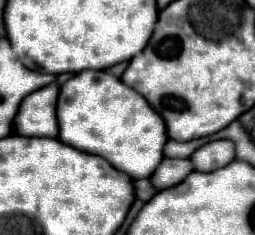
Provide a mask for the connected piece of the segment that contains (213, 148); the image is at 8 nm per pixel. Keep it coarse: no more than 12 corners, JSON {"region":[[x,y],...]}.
{"region":[[214,140],[190,158],[196,170],[212,172],[234,160],[230,140]]}

